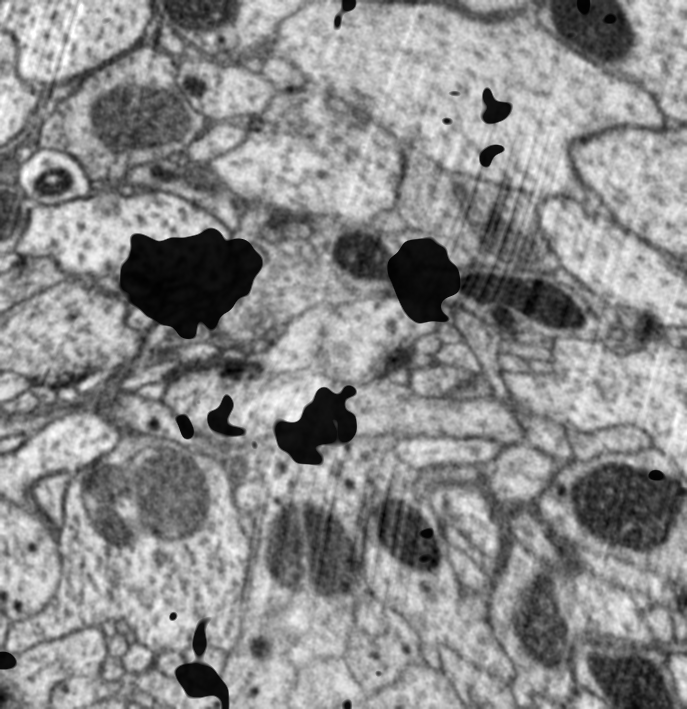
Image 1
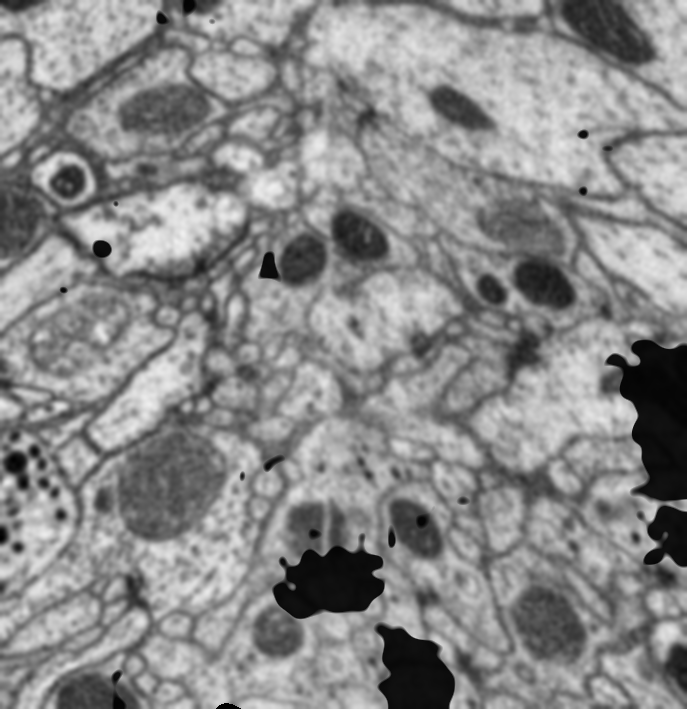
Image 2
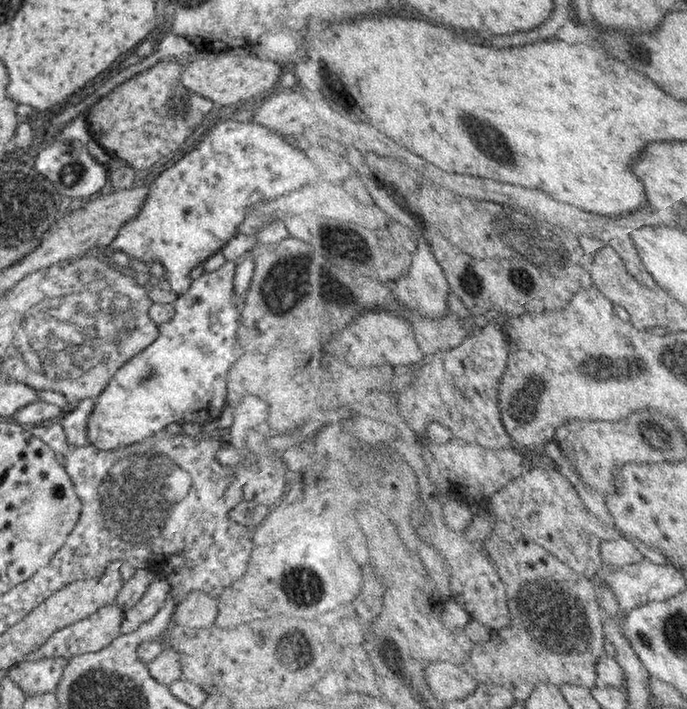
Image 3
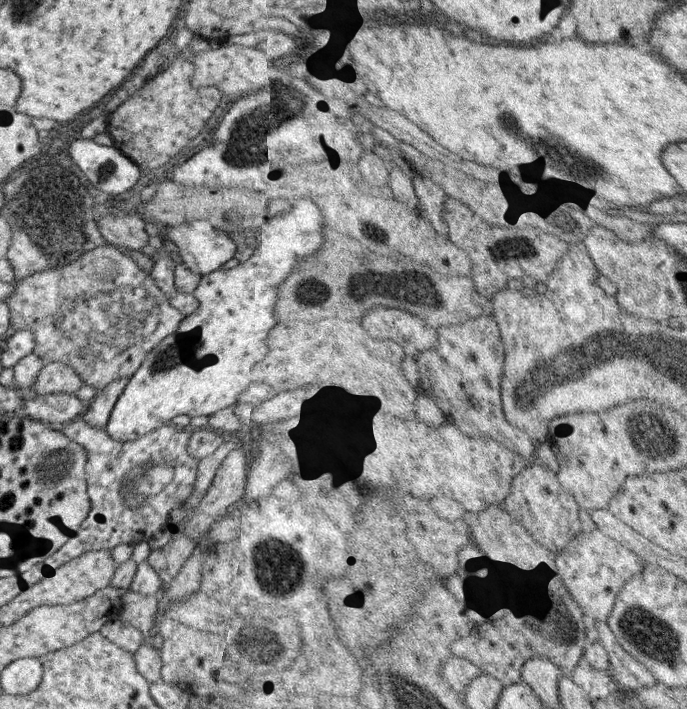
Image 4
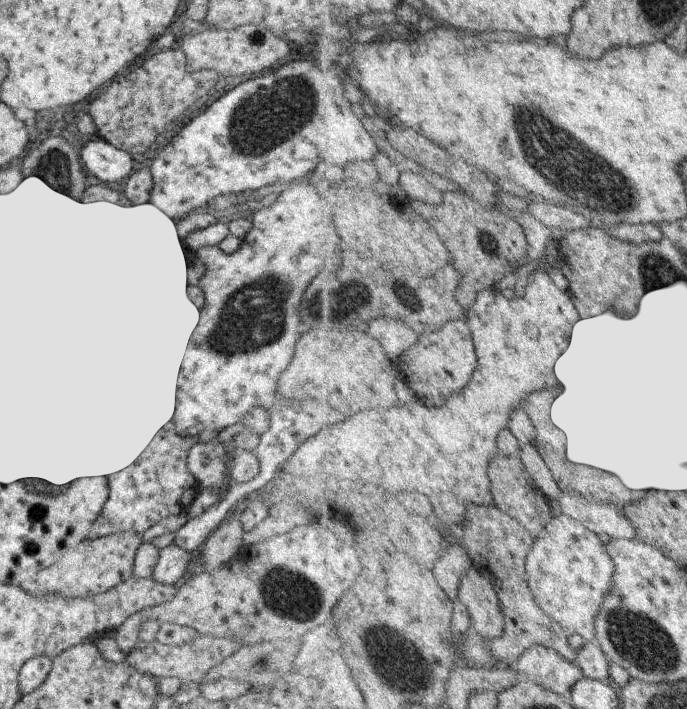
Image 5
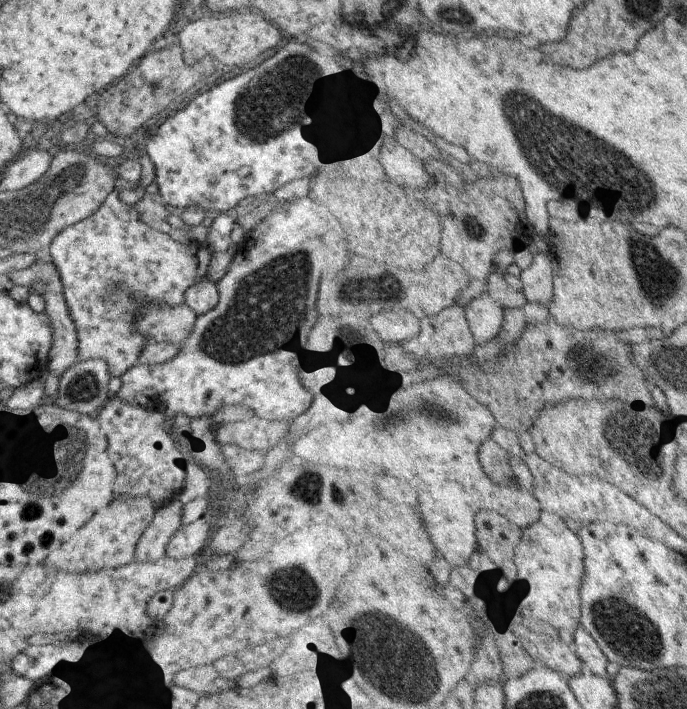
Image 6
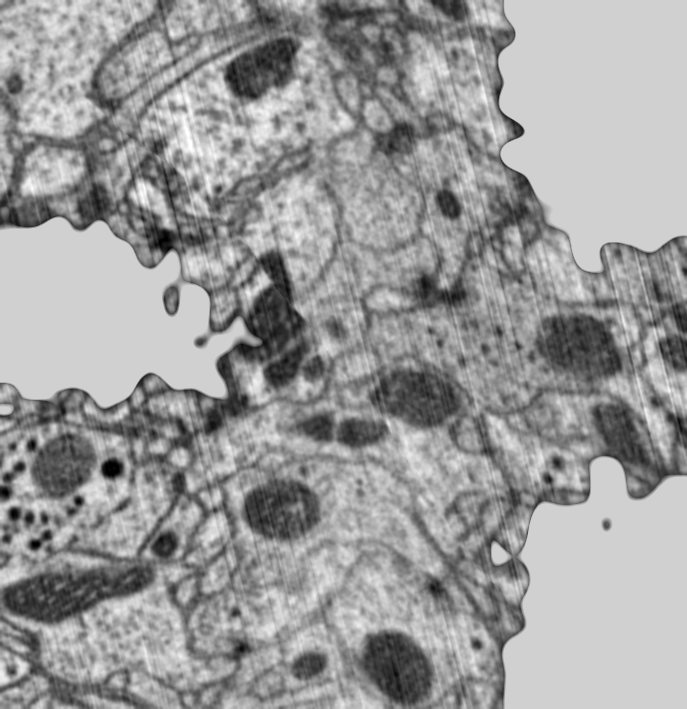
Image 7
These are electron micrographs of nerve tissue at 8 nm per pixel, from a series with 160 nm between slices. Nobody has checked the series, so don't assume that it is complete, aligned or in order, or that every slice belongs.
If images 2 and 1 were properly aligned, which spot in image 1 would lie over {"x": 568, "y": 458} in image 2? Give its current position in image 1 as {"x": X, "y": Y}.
{"x": 555, "y": 440}

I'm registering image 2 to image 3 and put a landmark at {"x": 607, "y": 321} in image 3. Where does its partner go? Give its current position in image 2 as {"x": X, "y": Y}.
{"x": 599, "y": 327}

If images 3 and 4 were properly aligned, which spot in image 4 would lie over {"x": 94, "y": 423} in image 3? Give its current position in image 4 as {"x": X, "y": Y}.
{"x": 102, "y": 422}

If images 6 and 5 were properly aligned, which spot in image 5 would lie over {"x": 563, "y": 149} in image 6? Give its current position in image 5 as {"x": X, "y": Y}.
{"x": 563, "y": 149}

